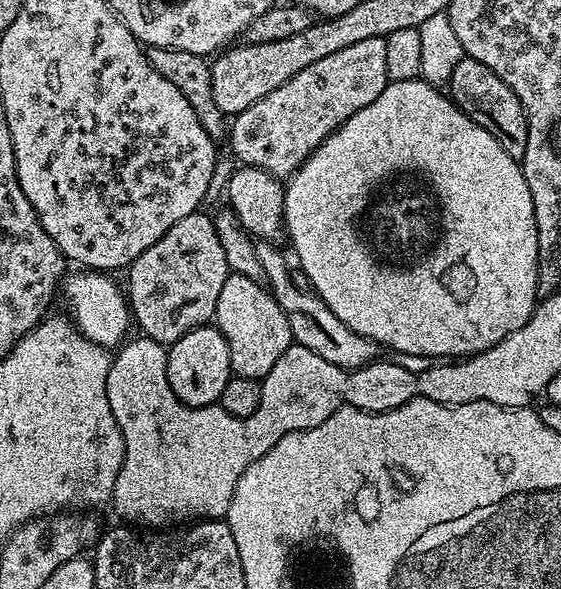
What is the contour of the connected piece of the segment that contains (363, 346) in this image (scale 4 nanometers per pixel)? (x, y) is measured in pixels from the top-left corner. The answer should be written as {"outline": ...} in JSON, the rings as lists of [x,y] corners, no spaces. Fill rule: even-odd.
{"outline":[[[259,239],[255,242],[256,257],[266,274],[266,283],[274,294],[274,299],[284,309],[284,317],[288,317],[288,329],[293,342],[304,345],[304,349],[312,349],[312,353],[320,353],[324,361],[332,361],[332,365],[347,369],[364,367],[379,358],[379,344],[368,337],[348,329],[320,296],[311,293],[305,286],[297,287],[290,271],[286,268],[286,259],[282,256],[281,246],[277,242]]]}

